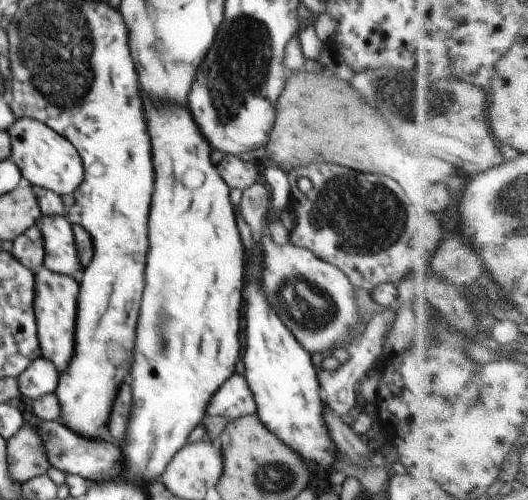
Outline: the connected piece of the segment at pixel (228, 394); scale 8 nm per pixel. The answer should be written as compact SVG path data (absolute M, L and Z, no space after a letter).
M237 373L221 385L207 409L208 415L228 417L229 421L254 413L253 393L249 390L244 375Z

